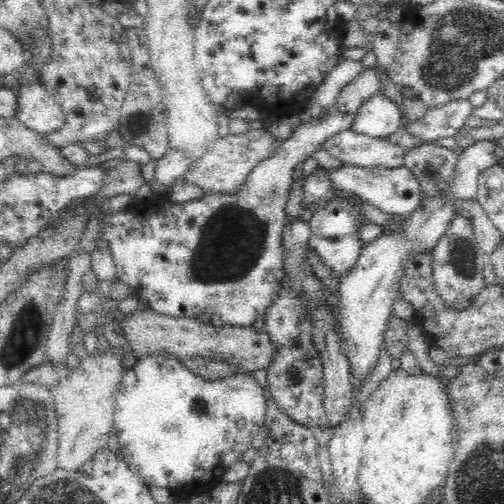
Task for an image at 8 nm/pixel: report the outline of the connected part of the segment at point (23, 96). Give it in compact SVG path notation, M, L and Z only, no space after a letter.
M21 82L16 101L16 119L32 131L43 135L56 132L66 120L66 111L62 110L40 82Z

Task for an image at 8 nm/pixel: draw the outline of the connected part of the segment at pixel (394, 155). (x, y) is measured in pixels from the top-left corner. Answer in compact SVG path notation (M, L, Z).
M352 129L332 136L322 144L344 165L396 168L404 164L407 149L386 138L358 134Z

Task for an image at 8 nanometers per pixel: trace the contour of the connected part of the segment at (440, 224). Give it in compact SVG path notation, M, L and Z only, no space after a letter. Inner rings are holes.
M486 139L475 141L465 148L463 153L458 155L447 191L436 193L433 197L424 197L419 207L406 217L399 232L385 233L364 245L354 268L342 278L337 316L339 334L344 338L342 344L350 363L353 390L356 390L358 382L370 376L380 358L380 346L392 315L392 304L398 298L399 280L405 272L407 260L410 260L412 255L432 250L438 239L446 233L450 221L455 216L456 206L462 200L477 198L478 176L486 168L498 164L498 159L494 155L494 148L498 145L498 141Z

